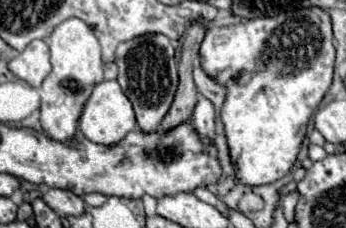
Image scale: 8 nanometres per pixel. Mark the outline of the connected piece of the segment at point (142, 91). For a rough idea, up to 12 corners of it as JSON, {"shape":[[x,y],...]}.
{"shape":[[141,35],[117,47],[117,81],[145,133],[175,97],[171,39]]}

